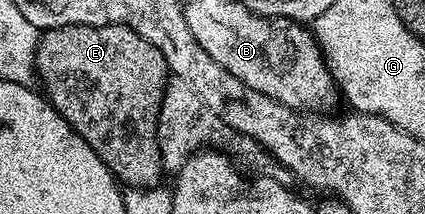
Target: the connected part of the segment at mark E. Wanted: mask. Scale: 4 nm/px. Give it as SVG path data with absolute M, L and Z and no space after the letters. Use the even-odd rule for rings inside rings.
M59 26L39 35L35 77L44 85L44 97L68 121L70 128L74 128L74 132L94 148L117 183L138 190L150 190L161 185L162 167L156 129L170 71L162 52L158 52L154 44L138 36L138 32L129 26Z

